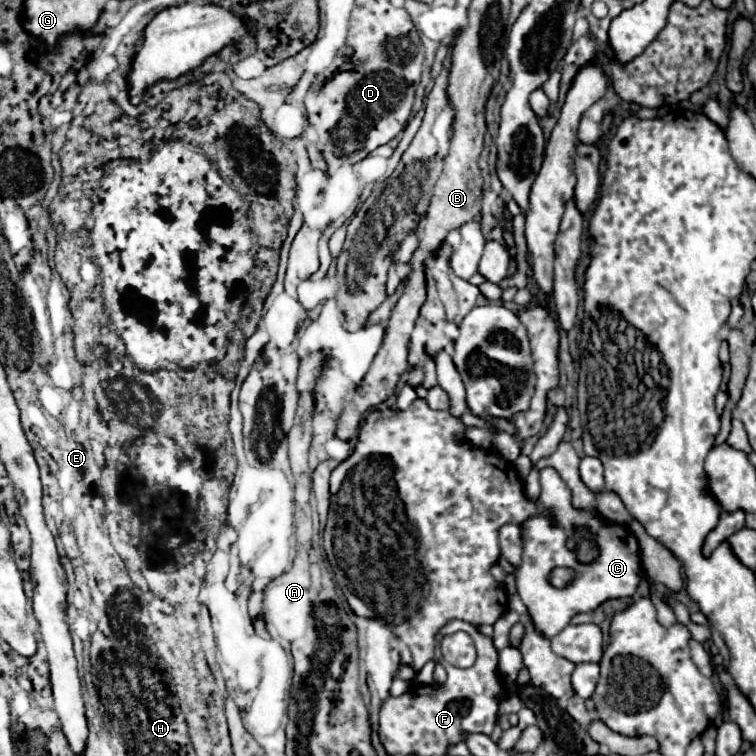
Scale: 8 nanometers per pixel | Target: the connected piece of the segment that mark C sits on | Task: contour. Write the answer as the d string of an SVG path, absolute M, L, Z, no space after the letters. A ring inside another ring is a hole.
M546 467L540 471L540 485L542 493L538 497L540 515L530 517L526 523L522 523L522 541L524 541L524 559L522 565L516 569L516 589L522 599L522 603L528 609L528 615L536 629L544 633L544 637L552 639L556 633L560 633L570 619L576 613L588 613L596 609L606 599L616 597L630 597L634 589L638 587L642 575L640 575L640 551L636 539L630 535L626 525L610 525L608 521L600 519L594 513L578 511L570 505L570 489L560 479L556 469ZM550 517L558 519L558 525L550 525ZM576 527L586 527L598 545L598 555L592 563L580 563L576 559L576 553L566 547L566 541L574 535ZM564 565L572 567L578 577L572 585L566 589L556 589L550 585L548 575L554 567Z

